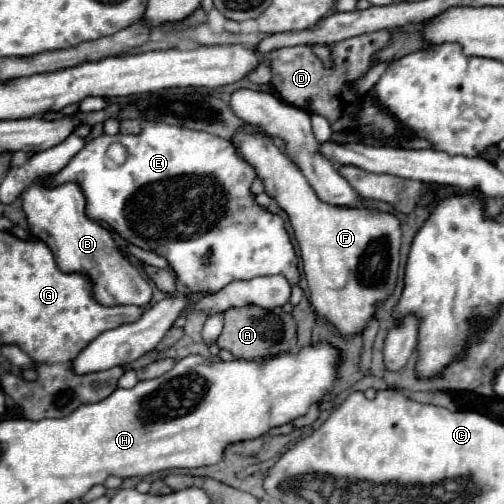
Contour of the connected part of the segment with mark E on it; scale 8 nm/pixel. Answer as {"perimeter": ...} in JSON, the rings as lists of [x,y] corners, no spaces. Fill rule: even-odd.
{"perimeter":[[[145,122],[137,136],[103,134],[89,140],[61,172],[51,176],[51,184],[77,182],[87,196],[89,218],[97,222],[103,220],[127,242],[163,256],[177,274],[177,280],[193,294],[219,292],[231,282],[273,274],[281,274],[291,286],[297,286],[301,272],[297,268],[297,254],[291,236],[287,234],[285,220],[255,202],[255,194],[251,192],[255,178],[255,168],[235,152],[231,142],[199,130],[163,126],[163,122]],[[113,142],[121,142],[127,148],[129,156],[123,164],[115,164],[107,156],[107,148]]]}

